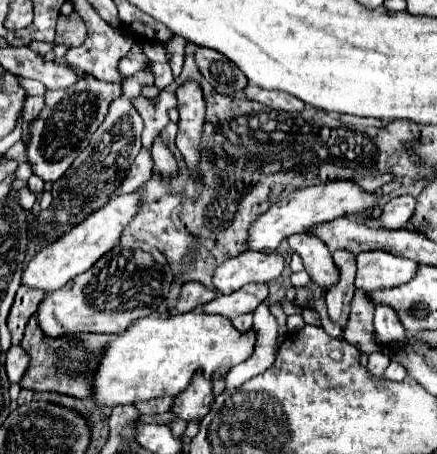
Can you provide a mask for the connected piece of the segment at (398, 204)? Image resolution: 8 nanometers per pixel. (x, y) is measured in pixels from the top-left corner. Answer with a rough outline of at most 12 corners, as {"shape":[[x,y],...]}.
{"shape":[[399,196],[383,206],[369,228],[403,228],[415,212],[413,196]]}

